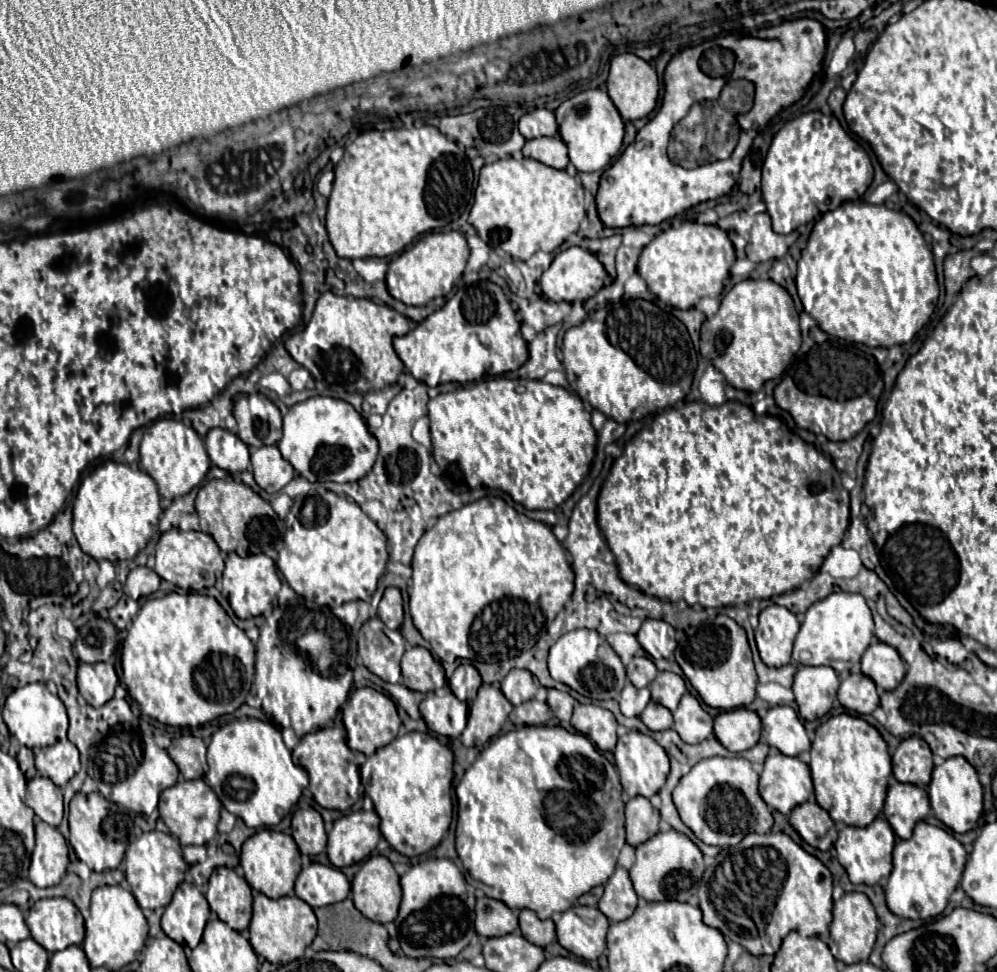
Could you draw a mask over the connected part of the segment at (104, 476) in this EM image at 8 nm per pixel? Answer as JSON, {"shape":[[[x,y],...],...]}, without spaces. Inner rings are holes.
{"shape":[[[106,461],[104,465],[96,467],[88,477],[82,479],[76,499],[74,499],[74,535],[86,555],[90,555],[96,561],[108,559],[112,563],[124,561],[124,559],[134,559],[138,551],[146,547],[154,531],[158,529],[158,517],[162,513],[160,507],[160,495],[156,489],[156,483],[148,473],[142,469],[134,469],[124,463],[114,463]]]}

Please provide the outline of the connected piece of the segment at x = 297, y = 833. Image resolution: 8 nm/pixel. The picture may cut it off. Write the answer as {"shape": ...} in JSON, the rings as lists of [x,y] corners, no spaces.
{"shape":[[[298,807],[292,813],[292,837],[302,855],[318,855],[326,849],[324,821],[312,807]]]}

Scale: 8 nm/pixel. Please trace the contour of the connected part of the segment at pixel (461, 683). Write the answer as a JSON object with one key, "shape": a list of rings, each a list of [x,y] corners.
{"shape":[[[461,664],[448,679],[451,691],[463,702],[474,699],[482,683],[481,676],[471,664]]]}

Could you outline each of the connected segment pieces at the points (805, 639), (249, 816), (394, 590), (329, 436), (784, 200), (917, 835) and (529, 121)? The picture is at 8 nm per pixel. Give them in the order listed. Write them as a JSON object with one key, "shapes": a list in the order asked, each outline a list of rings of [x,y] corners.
{"shapes":[[[[832,593],[806,611],[794,641],[792,659],[800,665],[828,665],[838,673],[850,671],[856,663],[860,663],[872,635],[874,621],[864,597],[858,593]]],[[[243,717],[236,719],[224,727],[220,727],[208,745],[207,761],[210,771],[206,775],[208,785],[218,795],[222,805],[236,817],[240,817],[248,827],[274,827],[278,825],[290,809],[296,805],[296,801],[302,795],[302,789],[308,787],[308,775],[302,767],[294,765],[292,753],[286,749],[280,729],[272,723],[264,723],[260,719]]],[[[388,587],[382,595],[382,601],[378,605],[378,617],[390,627],[400,629],[404,621],[404,599],[398,587]]],[[[310,397],[304,403],[292,405],[284,417],[284,435],[278,441],[278,449],[298,475],[310,483],[358,481],[372,469],[378,455],[378,443],[360,413],[350,403],[332,397]]],[[[804,113],[792,121],[788,121],[774,137],[768,155],[762,165],[762,197],[766,203],[766,211],[772,217],[772,229],[776,233],[792,233],[800,225],[810,221],[818,221],[826,211],[840,207],[844,201],[860,199],[868,185],[872,183],[874,169],[868,153],[862,149],[858,141],[854,141],[840,125],[834,115],[822,113]]],[[[920,821],[914,827],[914,835],[906,841],[898,841],[892,853],[892,873],[886,883],[886,905],[904,919],[930,919],[942,915],[950,895],[956,891],[968,853],[962,843],[942,827]]],[[[536,109],[532,113],[526,113],[518,121],[518,129],[526,139],[536,137],[556,137],[558,135],[558,123],[552,111],[548,109]]]]}

